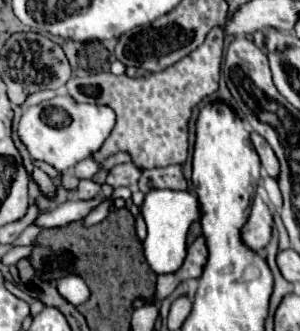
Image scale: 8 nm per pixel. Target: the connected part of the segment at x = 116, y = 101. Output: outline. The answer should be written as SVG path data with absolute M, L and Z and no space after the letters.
M214 27L206 35L206 41L186 55L186 59L180 59L172 67L148 77L132 79L128 75L112 75L104 71L88 77L72 77L66 83L66 89L74 101L106 105L116 113L116 127L92 159L100 163L118 151L126 151L130 153L132 163L140 169L184 163L188 157L188 119L192 107L218 89L222 39L224 31Z

